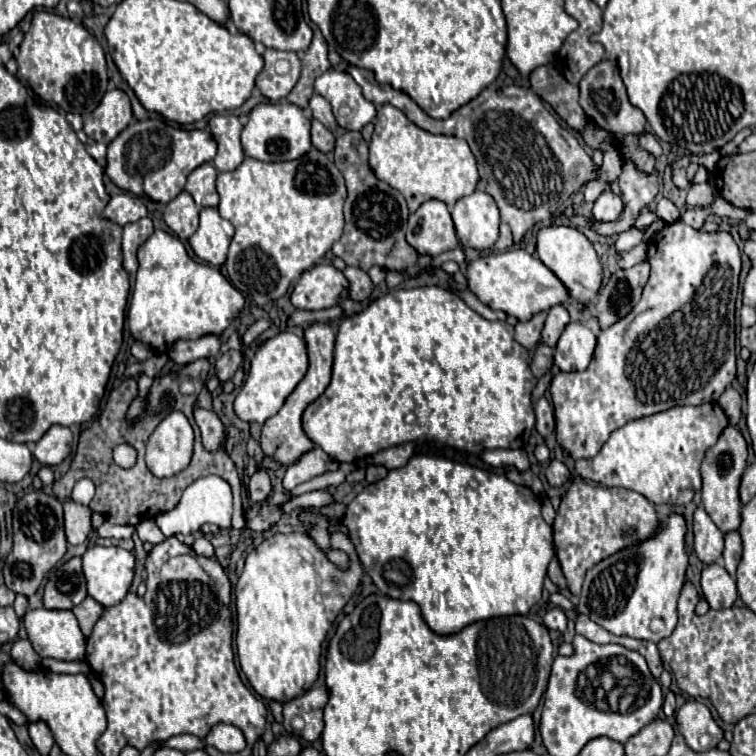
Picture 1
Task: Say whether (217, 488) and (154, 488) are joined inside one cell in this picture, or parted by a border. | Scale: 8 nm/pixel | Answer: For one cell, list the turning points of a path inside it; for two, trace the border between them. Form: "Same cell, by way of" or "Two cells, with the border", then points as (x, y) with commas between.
Two cells, with the border (174, 508), (181, 500), (184, 490), (191, 483), (209, 475), (218, 475), (229, 483), (232, 489), (233, 501)

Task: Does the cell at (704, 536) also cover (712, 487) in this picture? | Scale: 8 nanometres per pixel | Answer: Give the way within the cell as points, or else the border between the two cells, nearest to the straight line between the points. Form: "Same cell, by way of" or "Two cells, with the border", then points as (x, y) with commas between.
Two cells, with the border (701, 505), (709, 514), (709, 517), (711, 517), (713, 523), (715, 523), (715, 525), (717, 525), (717, 527), (725, 534)

